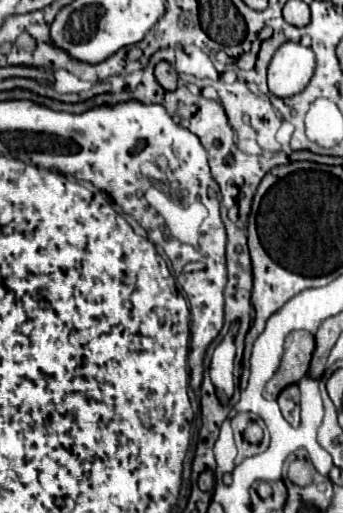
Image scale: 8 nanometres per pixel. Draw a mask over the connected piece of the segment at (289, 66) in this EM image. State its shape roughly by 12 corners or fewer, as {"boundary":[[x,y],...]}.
{"boundary":[[282,44],[268,66],[278,98],[302,92],[314,76],[312,48]]}

